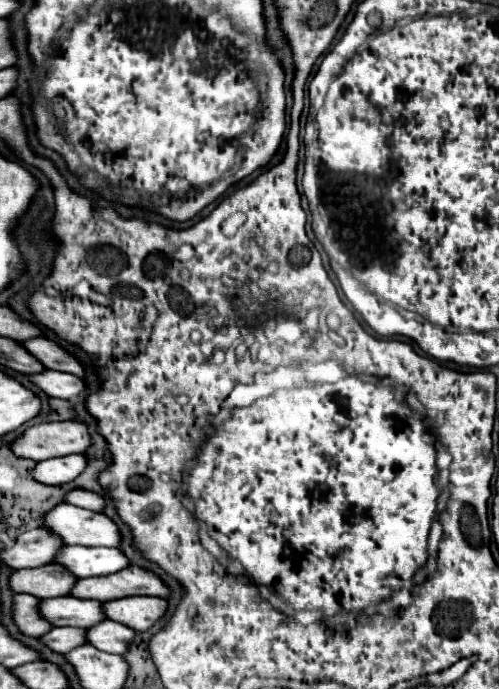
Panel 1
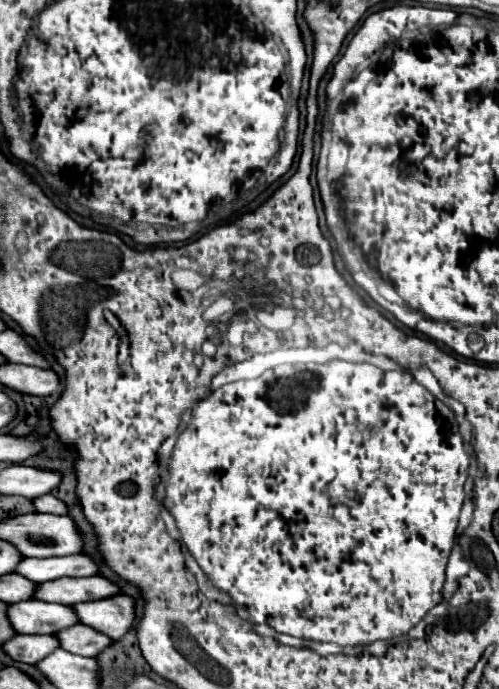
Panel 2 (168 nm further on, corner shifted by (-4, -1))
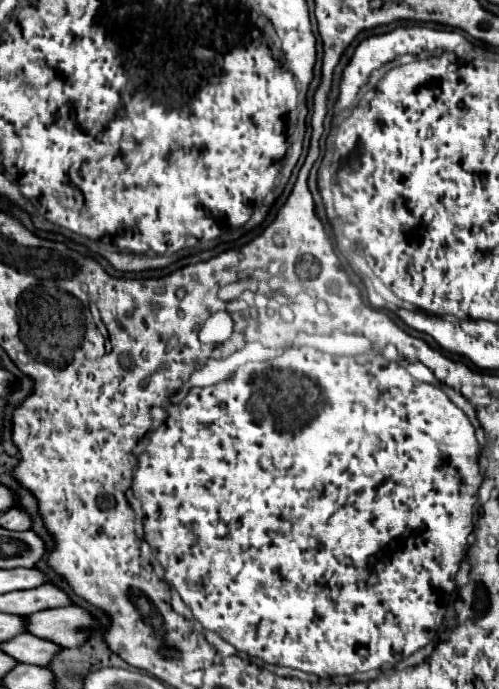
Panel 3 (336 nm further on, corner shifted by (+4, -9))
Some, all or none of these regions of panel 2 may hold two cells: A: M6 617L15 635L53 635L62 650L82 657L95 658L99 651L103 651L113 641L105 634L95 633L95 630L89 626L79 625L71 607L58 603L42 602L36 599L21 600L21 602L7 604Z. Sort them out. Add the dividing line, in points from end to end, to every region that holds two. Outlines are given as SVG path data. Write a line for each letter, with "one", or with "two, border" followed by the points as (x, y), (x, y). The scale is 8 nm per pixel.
A: two, border (76, 622), (72, 625), (64, 626), (52, 634)

